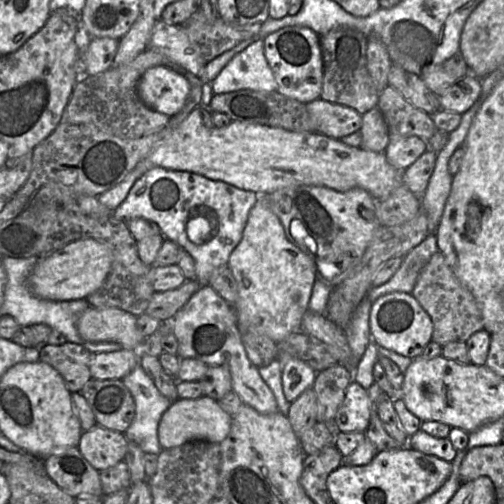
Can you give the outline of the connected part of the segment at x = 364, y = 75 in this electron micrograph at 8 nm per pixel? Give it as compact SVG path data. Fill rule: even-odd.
M339 26L320 36L323 84L320 99L340 104L363 115L377 107L380 91L367 69L367 37L360 31Z

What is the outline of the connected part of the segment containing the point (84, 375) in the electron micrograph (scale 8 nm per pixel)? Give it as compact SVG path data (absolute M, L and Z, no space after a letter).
M72 342L61 345L47 343L40 349L40 361L55 368L63 377L68 390L73 393L80 392L92 378L90 366L94 354Z

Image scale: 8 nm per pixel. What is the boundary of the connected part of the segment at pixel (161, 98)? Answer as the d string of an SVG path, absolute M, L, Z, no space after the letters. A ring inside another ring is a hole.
M158 65L150 67L142 75L138 93L146 105L172 117L184 107L190 94L190 84L180 72Z

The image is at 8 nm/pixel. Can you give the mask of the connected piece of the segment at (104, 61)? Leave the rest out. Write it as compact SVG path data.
M91 38L82 53L84 73L91 76L107 71L113 65L118 45L119 40L114 38Z

